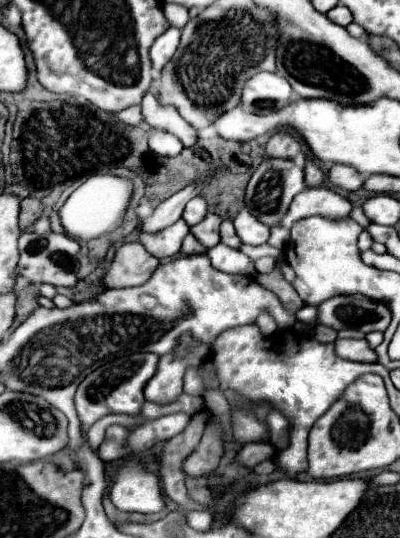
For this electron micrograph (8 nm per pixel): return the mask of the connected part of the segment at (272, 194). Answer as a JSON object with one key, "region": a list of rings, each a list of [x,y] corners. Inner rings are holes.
{"region":[[[263,161],[259,169],[253,173],[247,191],[245,191],[245,205],[251,209],[251,213],[265,223],[267,227],[277,227],[283,215],[289,211],[289,205],[297,193],[305,189],[305,179],[303,179],[303,167],[293,163],[293,161]]]}

